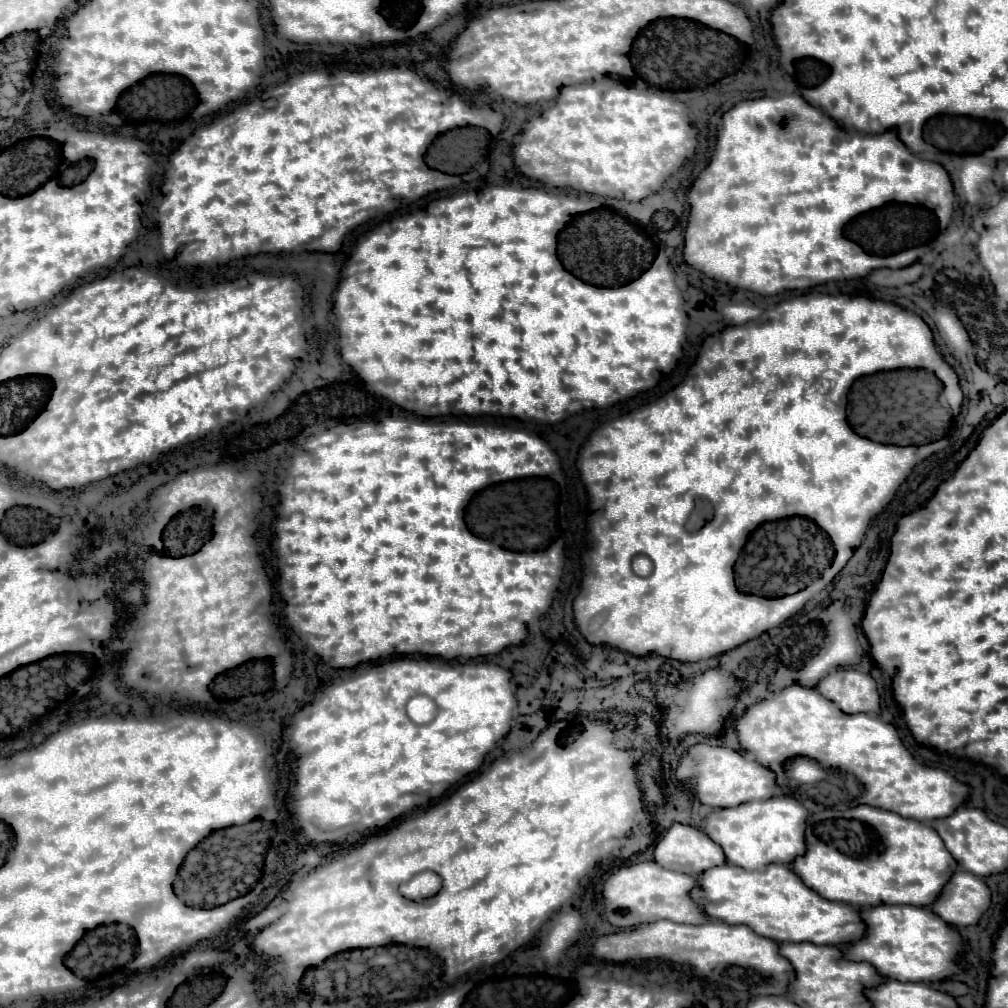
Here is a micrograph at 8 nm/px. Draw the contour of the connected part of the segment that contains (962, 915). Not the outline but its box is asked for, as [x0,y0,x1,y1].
[930,870,990,926]

